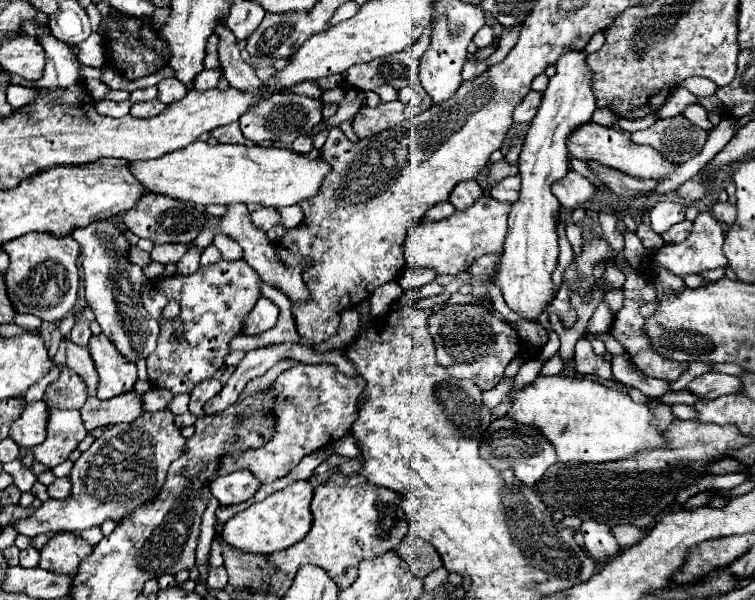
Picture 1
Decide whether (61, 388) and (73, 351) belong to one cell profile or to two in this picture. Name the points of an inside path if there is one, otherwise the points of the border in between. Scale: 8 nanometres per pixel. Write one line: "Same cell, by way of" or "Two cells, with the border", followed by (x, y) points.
Two cells, with the border (66, 367), (72, 368), (75, 372), (77, 372), (79, 376), (81, 376), (83, 382), (85, 382), (85, 384), (87, 385), (88, 397)

